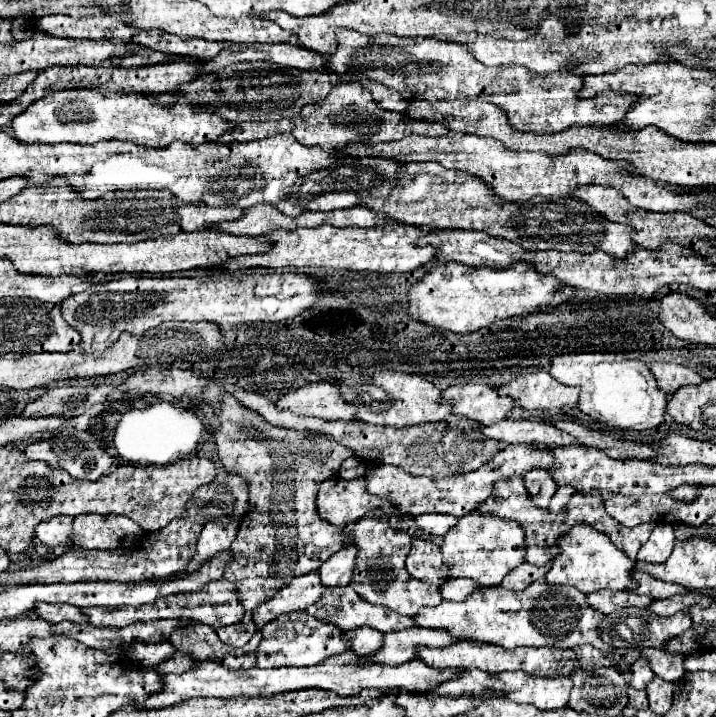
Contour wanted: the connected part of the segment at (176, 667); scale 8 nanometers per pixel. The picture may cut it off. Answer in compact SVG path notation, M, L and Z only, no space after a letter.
M175 652L175 656L161 662L157 666L157 670L159 672L185 672L185 668L191 668L191 664L193 664L193 660L189 656L185 656L183 652Z

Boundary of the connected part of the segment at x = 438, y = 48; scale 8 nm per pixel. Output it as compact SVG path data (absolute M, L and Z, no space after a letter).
M337 28L337 52L331 56L331 70L345 72L351 68L357 68L357 72L371 80L377 80L393 90L397 90L405 100L411 98L423 98L423 100L457 100L457 98L473 98L473 100L485 100L491 104L501 106L513 128L519 130L533 130L533 132L559 132L569 126L609 126L619 124L627 110L631 110L631 96L619 94L619 92L605 92L601 96L593 98L579 98L579 90L583 88L583 78L573 72L553 72L547 76L539 76L519 64L503 64L489 68L481 64L469 50L467 44L447 42L447 40L435 40L435 38L403 38L403 36L391 36L391 34L377 34L367 36L349 28Z

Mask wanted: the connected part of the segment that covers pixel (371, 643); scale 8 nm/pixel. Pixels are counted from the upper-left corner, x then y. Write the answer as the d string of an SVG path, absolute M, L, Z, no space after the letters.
M355 628L355 630L347 632L347 638L353 640L351 650L361 656L369 656L383 646L383 634L379 630L371 630L371 628Z

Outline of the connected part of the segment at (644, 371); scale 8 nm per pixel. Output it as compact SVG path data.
M621 353L561 354L551 362L549 372L561 384L579 386L579 410L607 426L621 430L647 430L665 422L669 398L657 386L651 370L639 360L629 359Z

